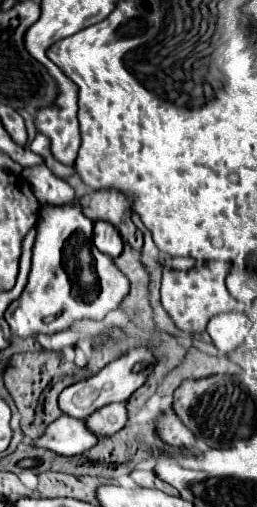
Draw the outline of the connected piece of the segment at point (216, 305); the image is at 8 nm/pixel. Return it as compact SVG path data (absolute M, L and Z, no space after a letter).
M210 261L210 263L206 263L202 267L194 267L190 271L168 269L162 273L162 305L180 331L204 333L208 321L214 315L238 311L238 309L234 309L234 307L238 307L238 301L232 299L232 295L226 289L226 283L224 283L228 271L230 271L228 263Z

